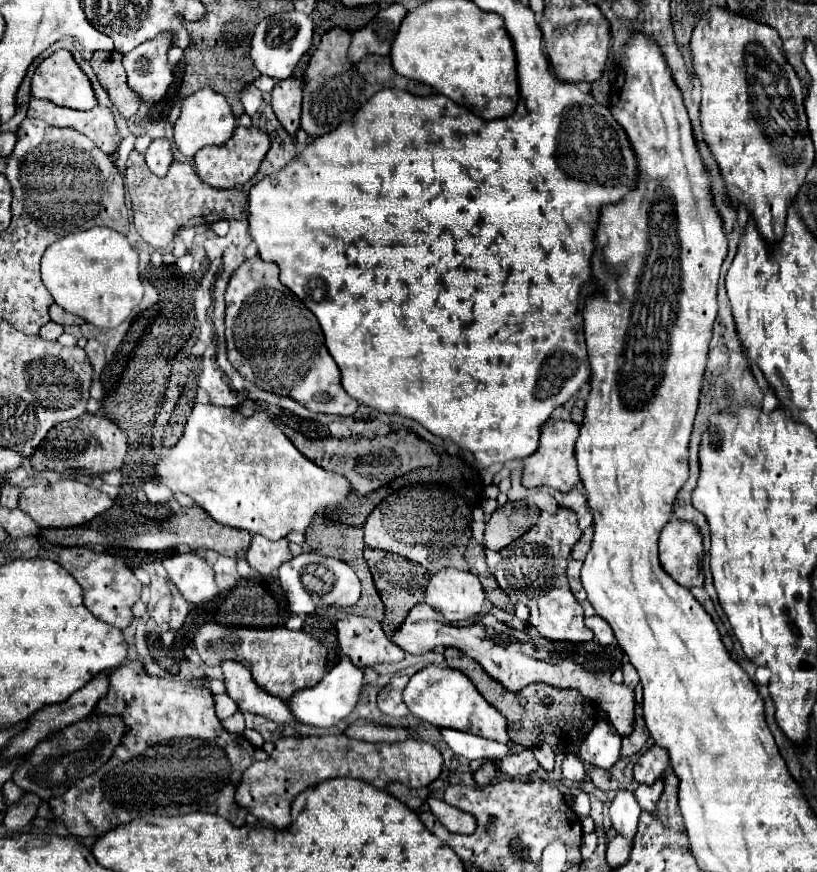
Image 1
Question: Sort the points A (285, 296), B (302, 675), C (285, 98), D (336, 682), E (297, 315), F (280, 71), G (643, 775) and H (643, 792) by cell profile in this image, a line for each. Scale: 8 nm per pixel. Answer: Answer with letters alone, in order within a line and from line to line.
A E
B
C
D
F
G
H

